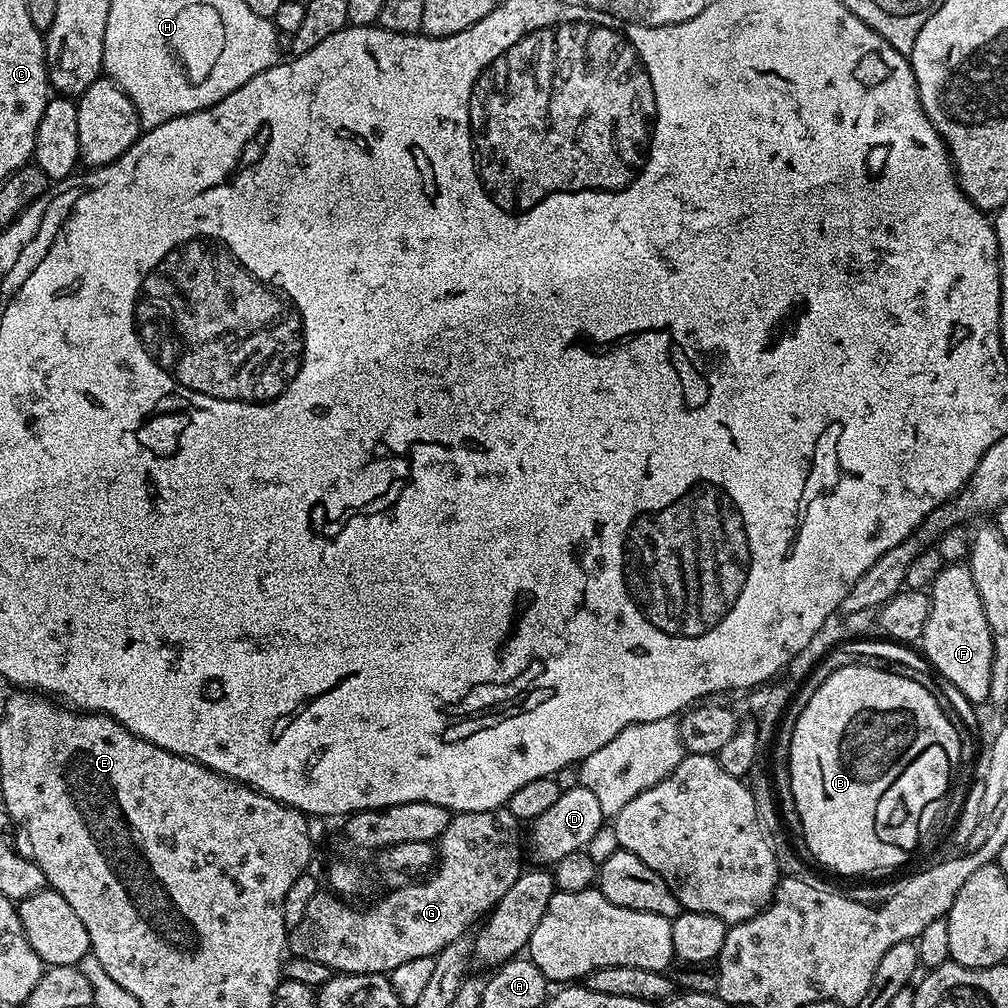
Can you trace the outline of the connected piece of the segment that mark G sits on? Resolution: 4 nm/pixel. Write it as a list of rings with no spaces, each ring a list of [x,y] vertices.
[[[507,807],[495,808],[489,812],[462,812],[453,815],[438,841],[438,859],[423,882],[407,884],[401,888],[385,891],[381,900],[373,902],[369,908],[351,908],[339,895],[328,890],[318,890],[306,905],[302,922],[290,929],[287,951],[293,957],[313,959],[332,969],[333,973],[389,974],[404,962],[416,958],[435,957],[450,942],[461,939],[464,931],[487,917],[502,894],[518,882],[522,871],[520,846],[522,850],[521,821],[510,814]]]

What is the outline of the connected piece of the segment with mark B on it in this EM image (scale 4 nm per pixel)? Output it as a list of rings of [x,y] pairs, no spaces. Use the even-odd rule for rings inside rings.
[[[861,662],[850,666],[842,666],[842,670],[834,670],[822,686],[818,686],[814,698],[806,702],[806,710],[798,714],[798,722],[794,726],[794,734],[788,747],[788,773],[794,806],[798,810],[800,832],[804,836],[804,844],[808,852],[824,868],[832,872],[841,872],[844,876],[864,876],[867,872],[880,872],[883,868],[896,868],[904,864],[916,852],[916,847],[922,844],[918,834],[918,826],[929,813],[928,808],[936,805],[948,793],[951,780],[961,766],[959,735],[950,724],[944,713],[945,705],[938,699],[937,693],[931,687],[924,687],[911,675],[899,671],[887,672],[884,666],[872,662]]]

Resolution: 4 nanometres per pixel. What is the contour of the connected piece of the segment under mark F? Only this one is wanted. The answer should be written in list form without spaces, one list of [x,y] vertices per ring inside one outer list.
[[[967,563],[945,564],[930,587],[930,614],[922,637],[922,655],[966,696],[972,705],[980,706],[991,694],[992,638],[983,612],[982,598],[974,584]]]

